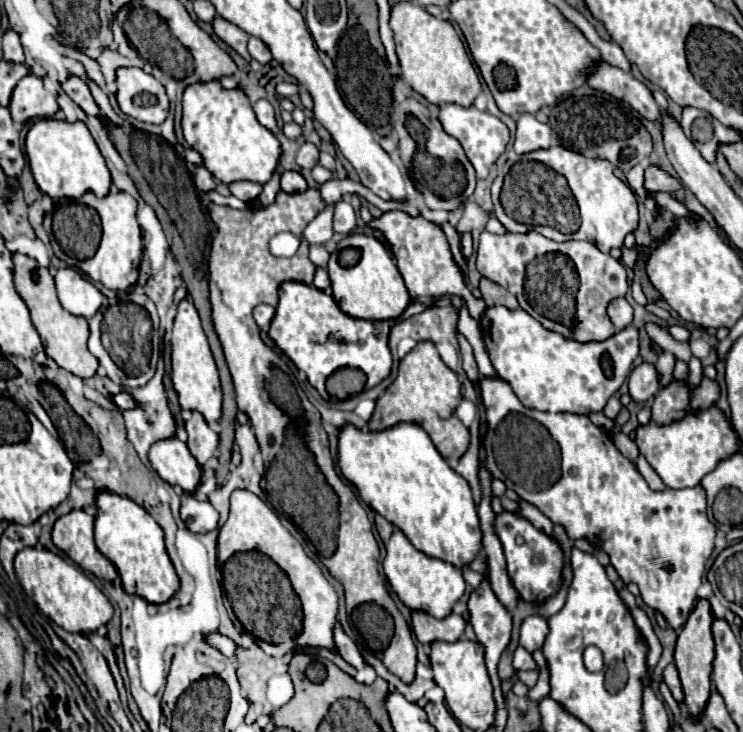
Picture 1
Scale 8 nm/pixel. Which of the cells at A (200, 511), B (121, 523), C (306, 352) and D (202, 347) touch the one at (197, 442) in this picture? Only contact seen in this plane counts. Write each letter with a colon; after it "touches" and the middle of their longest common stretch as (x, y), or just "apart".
A: apart
B: apart
C: apart
D: touches (202, 415)

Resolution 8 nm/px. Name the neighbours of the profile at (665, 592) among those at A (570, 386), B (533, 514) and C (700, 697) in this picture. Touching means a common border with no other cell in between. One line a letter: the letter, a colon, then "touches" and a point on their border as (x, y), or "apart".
A: touches (534, 408)
B: touches (538, 509)
C: touches (688, 617)

